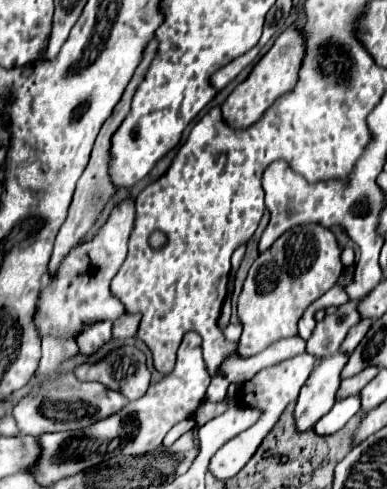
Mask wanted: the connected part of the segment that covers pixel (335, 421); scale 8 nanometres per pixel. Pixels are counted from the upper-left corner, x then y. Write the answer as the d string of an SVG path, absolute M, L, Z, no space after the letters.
M349 396L347 400L341 400L337 402L331 412L327 412L317 424L315 424L315 432L319 436L327 436L327 434L333 434L337 430L341 430L351 416L355 416L359 412L359 396Z

